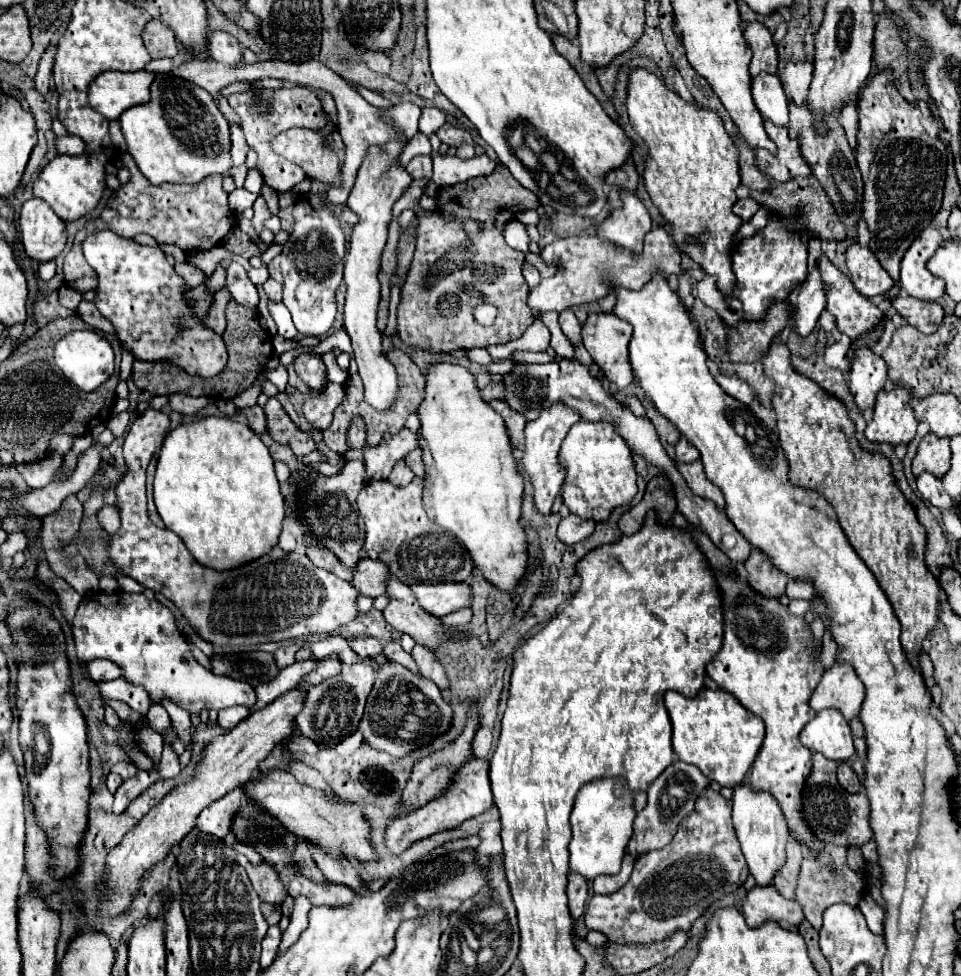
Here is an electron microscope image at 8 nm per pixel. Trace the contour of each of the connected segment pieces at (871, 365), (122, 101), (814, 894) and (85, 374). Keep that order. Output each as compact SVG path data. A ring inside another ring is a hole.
M858 348L850 362L848 386L860 412L870 412L876 402L876 394L886 384L888 366L870 348Z
M140 70L140 72L104 72L100 74L92 86L90 86L90 106L104 114L108 120L118 120L120 114L136 104L146 104L150 100L150 86L152 86L152 80L160 78L160 74L156 72L146 72L146 70Z
M826 844L818 852L816 858L810 852L804 856L800 880L798 880L798 888L796 888L796 900L800 900L805 918L816 930L822 926L824 910L828 906L838 904L838 902L858 906L862 896L864 896L864 880L846 866L846 848Z
M78 330L78 332L66 334L56 344L54 358L56 358L56 366L64 372L64 376L72 384L80 386L86 392L102 386L114 372L114 352L112 352L112 346L108 344L108 340L104 336L100 336L94 330Z

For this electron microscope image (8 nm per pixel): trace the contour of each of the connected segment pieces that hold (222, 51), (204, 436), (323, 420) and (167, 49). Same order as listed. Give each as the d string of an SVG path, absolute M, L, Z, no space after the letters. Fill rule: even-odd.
M212 32L210 34L210 40L208 40L208 50L210 50L210 56L216 60L216 62L222 62L226 66L240 66L244 60L242 60L242 46L238 44L236 38L232 38L230 34L226 32Z
M228 416L200 418L174 428L166 436L154 476L154 504L164 526L186 544L196 562L214 570L238 568L240 564L258 560L264 552L270 552L278 544L282 520L286 516L284 496L280 494L274 460L268 448L248 424Z
M328 382L324 392L316 394L314 398L306 398L304 402L306 420L318 430L328 428L332 422L332 412L342 402L342 398L344 398L344 386Z
M152 20L144 30L144 46L152 58L174 58L178 54L178 42L174 32L160 20Z

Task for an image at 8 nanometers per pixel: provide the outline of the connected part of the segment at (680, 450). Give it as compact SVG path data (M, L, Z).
M682 436L676 444L676 462L694 462L698 458L700 458L700 454L696 452L696 448L692 444L688 444L688 440L684 440L684 436Z

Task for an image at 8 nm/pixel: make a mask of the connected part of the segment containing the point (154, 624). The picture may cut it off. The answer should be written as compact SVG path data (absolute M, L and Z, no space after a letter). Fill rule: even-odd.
M100 594L92 600L84 600L82 608L78 608L72 624L72 634L76 646L76 653L80 662L88 662L92 658L108 658L114 664L120 666L122 678L134 686L142 686L148 696L150 704L162 704L166 698L178 704L180 708L188 710L190 714L200 714L202 710L222 710L228 706L254 706L256 692L250 684L228 678L228 676L216 676L210 670L202 668L184 640L184 636L176 628L174 614L160 602L144 598L144 594Z

